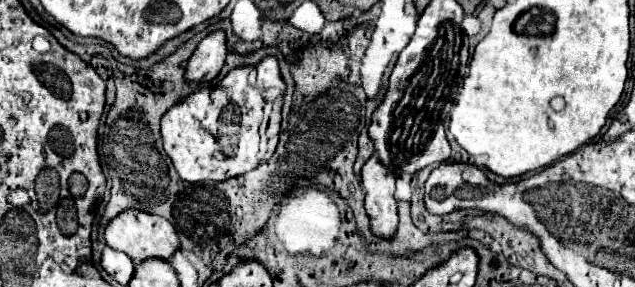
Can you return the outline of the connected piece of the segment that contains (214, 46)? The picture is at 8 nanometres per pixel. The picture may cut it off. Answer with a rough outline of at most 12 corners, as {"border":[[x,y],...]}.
{"border":[[212,31],[188,59],[186,81],[212,81],[226,59],[226,33]]}

